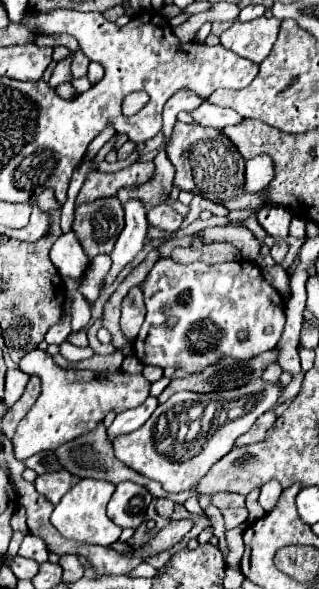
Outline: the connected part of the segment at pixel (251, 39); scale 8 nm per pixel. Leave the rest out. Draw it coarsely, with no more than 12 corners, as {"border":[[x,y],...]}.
{"border":[[278,18],[236,20],[220,44],[256,64],[272,50]]}

